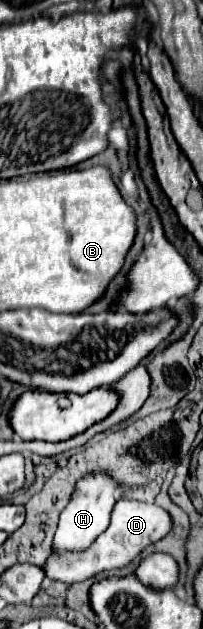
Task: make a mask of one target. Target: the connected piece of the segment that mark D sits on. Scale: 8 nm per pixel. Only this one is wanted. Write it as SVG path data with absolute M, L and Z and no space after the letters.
M119 498L111 510L109 526L105 528L105 532L101 536L97 536L97 542L93 542L89 548L85 548L85 552L51 550L49 562L45 562L45 566L41 566L41 570L51 580L73 584L73 582L87 580L89 576L95 576L95 574L105 572L105 570L123 568L131 560L139 558L143 548L155 544L161 536L165 536L171 530L171 526L173 526L171 516L163 508L159 508L155 504Z

